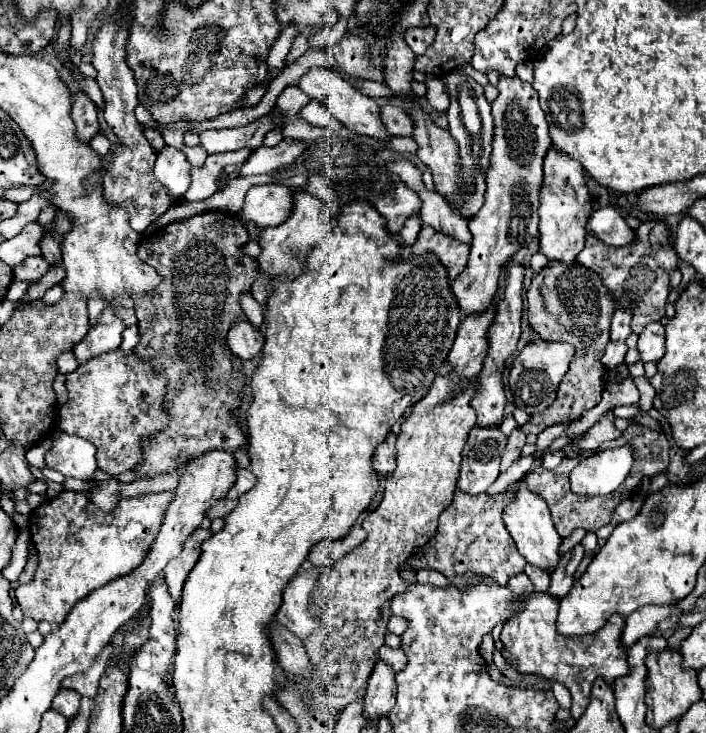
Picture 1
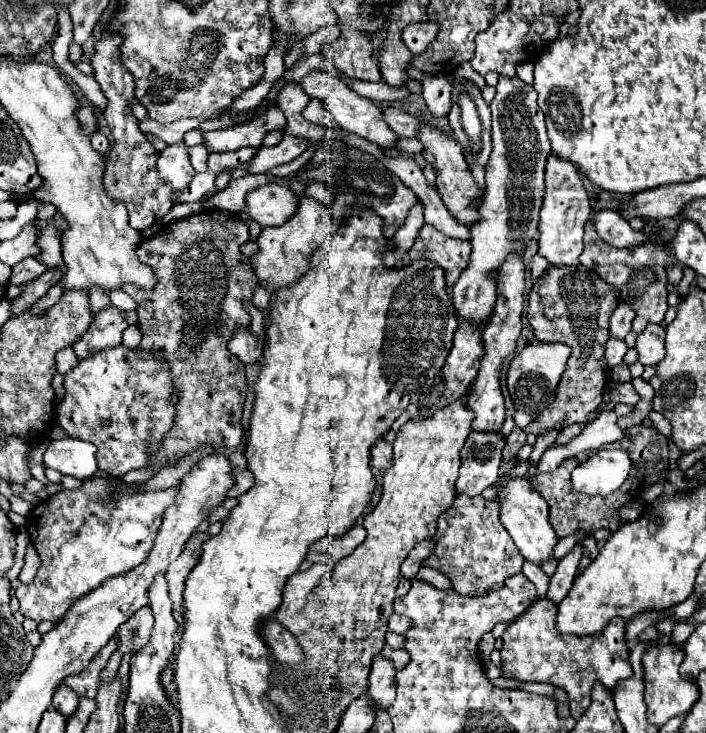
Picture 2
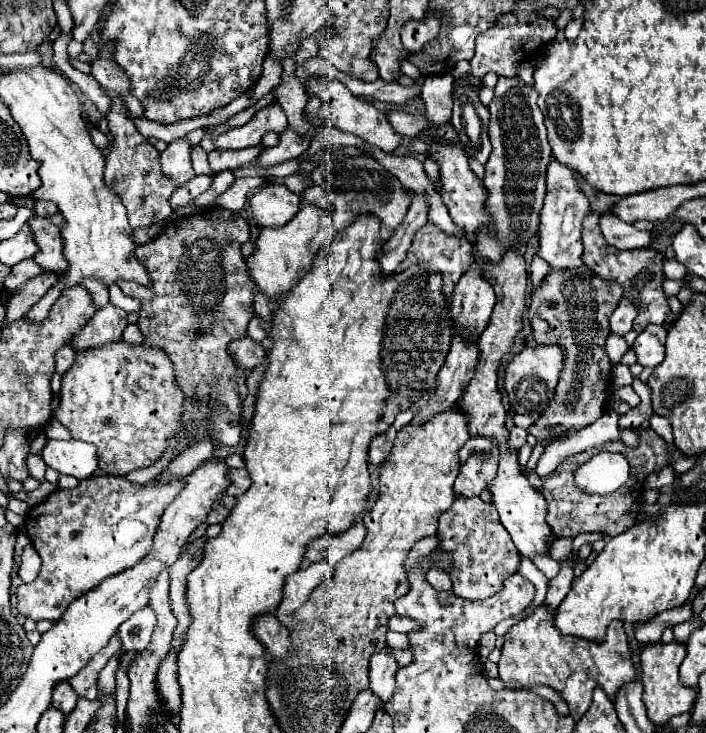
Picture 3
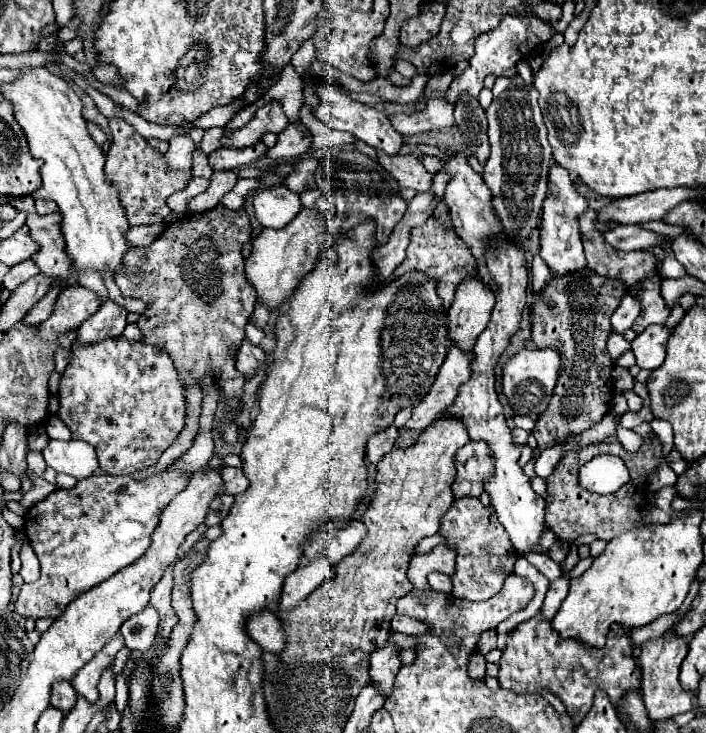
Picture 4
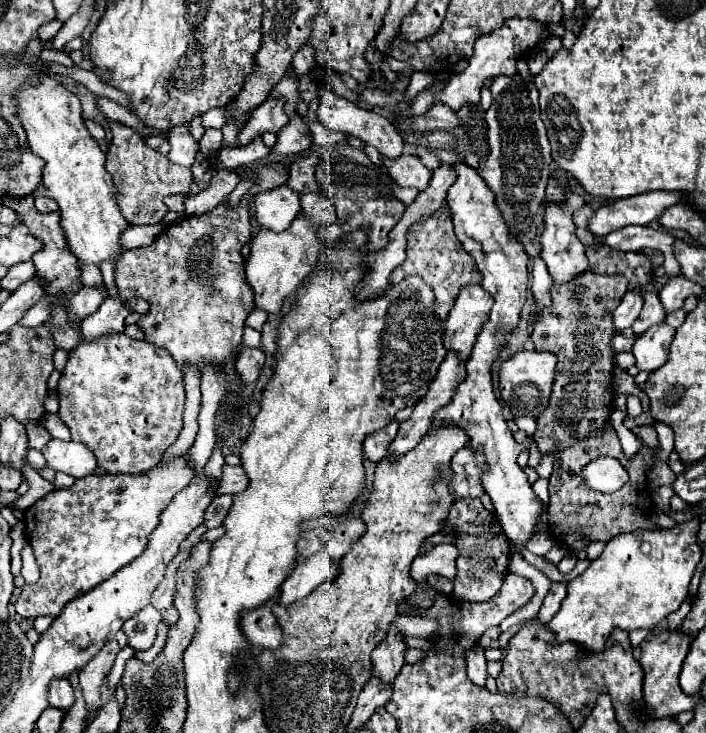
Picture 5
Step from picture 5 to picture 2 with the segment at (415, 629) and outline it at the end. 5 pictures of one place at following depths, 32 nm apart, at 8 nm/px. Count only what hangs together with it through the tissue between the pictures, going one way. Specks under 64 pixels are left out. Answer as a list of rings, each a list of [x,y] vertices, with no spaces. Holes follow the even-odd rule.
[[[394,614],[394,616],[390,618],[388,628],[390,628],[392,632],[396,632],[396,634],[404,634],[406,630],[412,628],[412,620],[406,618],[406,616],[398,616],[398,614]]]

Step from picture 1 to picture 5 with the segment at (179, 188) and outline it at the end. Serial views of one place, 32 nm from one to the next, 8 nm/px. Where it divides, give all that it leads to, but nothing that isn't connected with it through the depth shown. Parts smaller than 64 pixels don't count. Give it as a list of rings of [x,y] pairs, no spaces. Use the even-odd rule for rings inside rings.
[[[176,126],[170,130],[168,134],[168,142],[170,142],[170,162],[180,164],[180,166],[192,166],[196,162],[196,154],[198,154],[198,142],[190,136],[188,128],[184,126]]]

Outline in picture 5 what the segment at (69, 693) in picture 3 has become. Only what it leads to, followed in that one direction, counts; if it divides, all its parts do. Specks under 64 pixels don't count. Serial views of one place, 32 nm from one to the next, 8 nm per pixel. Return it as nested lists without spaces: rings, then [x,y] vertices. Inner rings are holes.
[[[64,678],[50,682],[48,702],[50,702],[50,706],[54,706],[54,708],[68,710],[68,708],[74,704],[74,692],[72,692],[70,682],[64,680]]]

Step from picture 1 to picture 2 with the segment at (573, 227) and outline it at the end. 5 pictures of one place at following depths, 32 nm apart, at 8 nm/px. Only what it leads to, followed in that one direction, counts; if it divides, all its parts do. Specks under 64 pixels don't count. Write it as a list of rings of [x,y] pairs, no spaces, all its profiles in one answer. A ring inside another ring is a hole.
[[[550,154],[546,164],[546,194],[544,204],[540,210],[540,250],[538,254],[544,256],[552,266],[578,266],[578,256],[582,254],[582,234],[584,222],[588,220],[592,208],[582,186],[582,176],[576,166],[570,162],[562,162],[556,154]]]

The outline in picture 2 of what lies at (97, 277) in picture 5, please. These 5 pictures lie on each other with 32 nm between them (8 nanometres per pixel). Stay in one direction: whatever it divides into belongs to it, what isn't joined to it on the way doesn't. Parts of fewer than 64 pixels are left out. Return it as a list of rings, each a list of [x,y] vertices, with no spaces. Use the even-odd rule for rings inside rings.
[[[90,286],[88,294],[90,294],[90,306],[92,306],[94,314],[98,314],[102,308],[106,308],[110,304],[108,292],[104,288],[100,288],[100,286]]]

